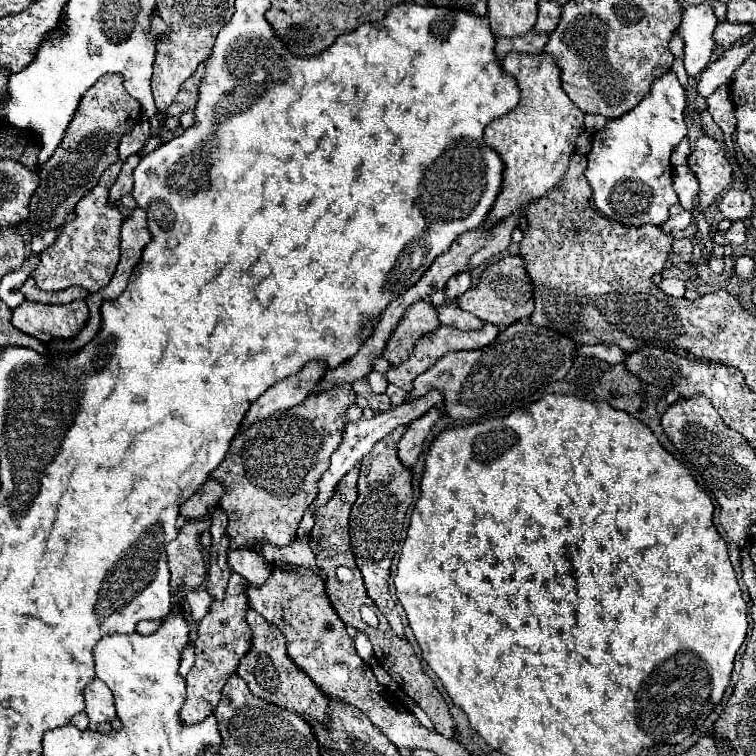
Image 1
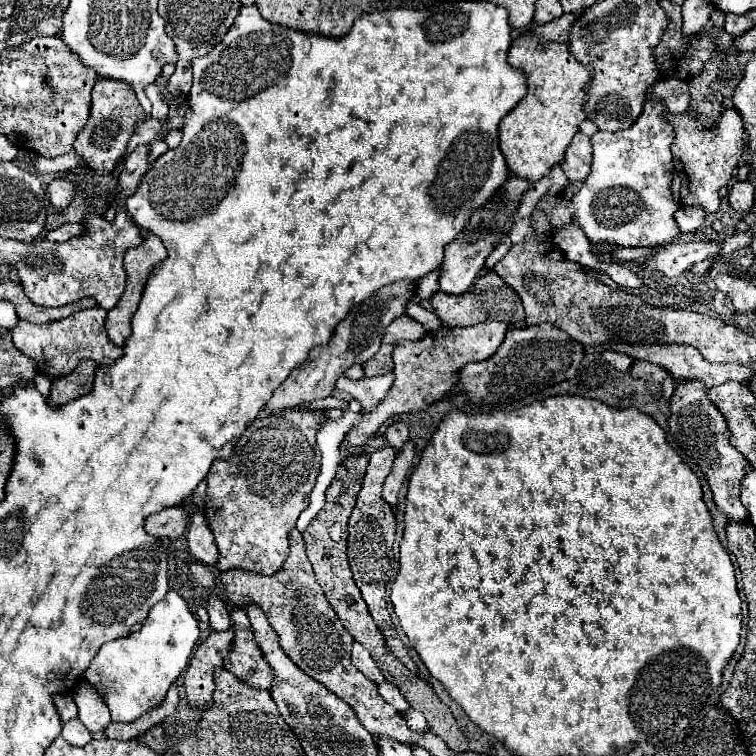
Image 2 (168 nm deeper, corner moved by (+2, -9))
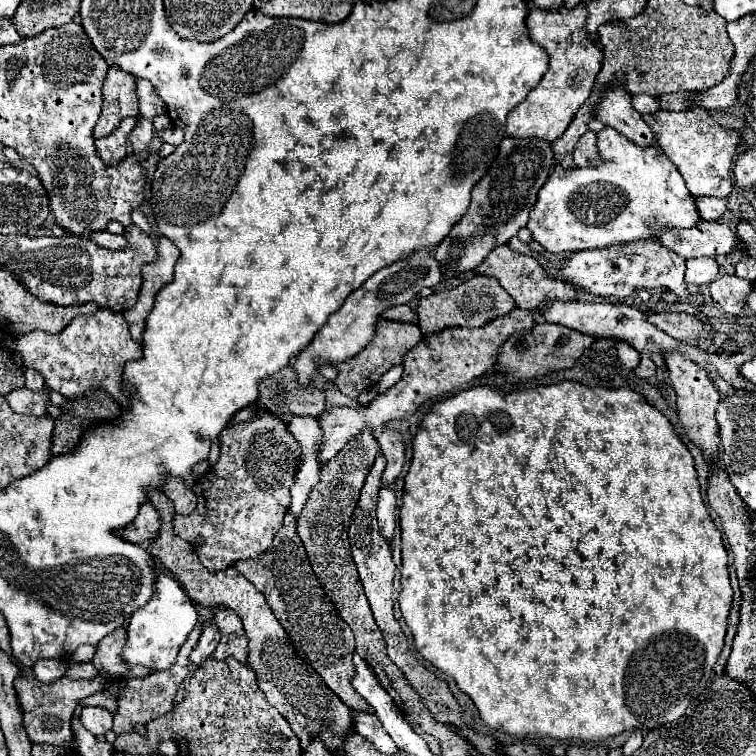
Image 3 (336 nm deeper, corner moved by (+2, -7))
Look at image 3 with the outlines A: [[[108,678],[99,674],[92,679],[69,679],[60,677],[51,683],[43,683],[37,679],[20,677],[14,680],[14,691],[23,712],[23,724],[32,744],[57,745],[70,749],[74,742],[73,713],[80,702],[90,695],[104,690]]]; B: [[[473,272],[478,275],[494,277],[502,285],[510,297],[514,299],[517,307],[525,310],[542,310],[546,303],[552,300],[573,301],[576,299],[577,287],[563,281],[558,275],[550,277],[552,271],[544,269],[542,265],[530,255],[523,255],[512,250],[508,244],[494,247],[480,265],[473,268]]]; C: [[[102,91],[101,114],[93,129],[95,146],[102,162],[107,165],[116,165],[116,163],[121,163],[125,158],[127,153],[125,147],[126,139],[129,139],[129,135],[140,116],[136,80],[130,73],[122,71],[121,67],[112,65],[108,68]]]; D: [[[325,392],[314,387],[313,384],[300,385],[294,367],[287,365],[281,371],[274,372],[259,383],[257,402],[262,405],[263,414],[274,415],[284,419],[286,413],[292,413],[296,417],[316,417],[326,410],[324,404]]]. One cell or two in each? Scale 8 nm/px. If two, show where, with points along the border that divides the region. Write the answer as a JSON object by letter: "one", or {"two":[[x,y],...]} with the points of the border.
{"A":"one","B":"one","C":{"two":[[137,118],[135,116],[126,116],[108,134],[95,138]]},"D":"one"}

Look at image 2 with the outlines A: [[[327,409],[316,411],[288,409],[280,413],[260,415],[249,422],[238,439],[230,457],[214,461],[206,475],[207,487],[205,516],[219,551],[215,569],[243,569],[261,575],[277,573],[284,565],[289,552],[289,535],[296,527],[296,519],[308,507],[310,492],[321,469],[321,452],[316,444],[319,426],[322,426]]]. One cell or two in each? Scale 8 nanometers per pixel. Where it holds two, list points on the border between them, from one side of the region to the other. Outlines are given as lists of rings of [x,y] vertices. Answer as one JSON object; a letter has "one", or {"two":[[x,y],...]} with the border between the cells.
{"A":"one"}

